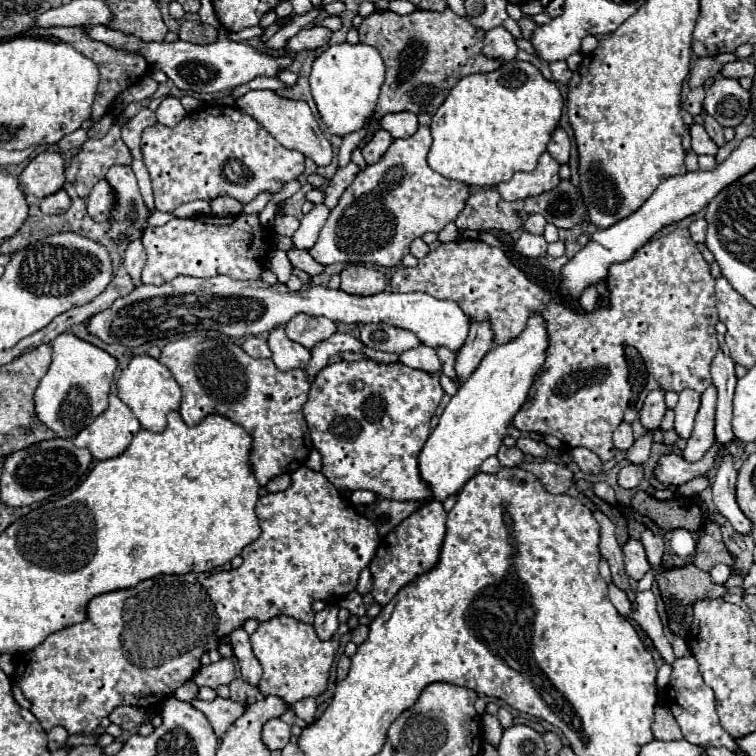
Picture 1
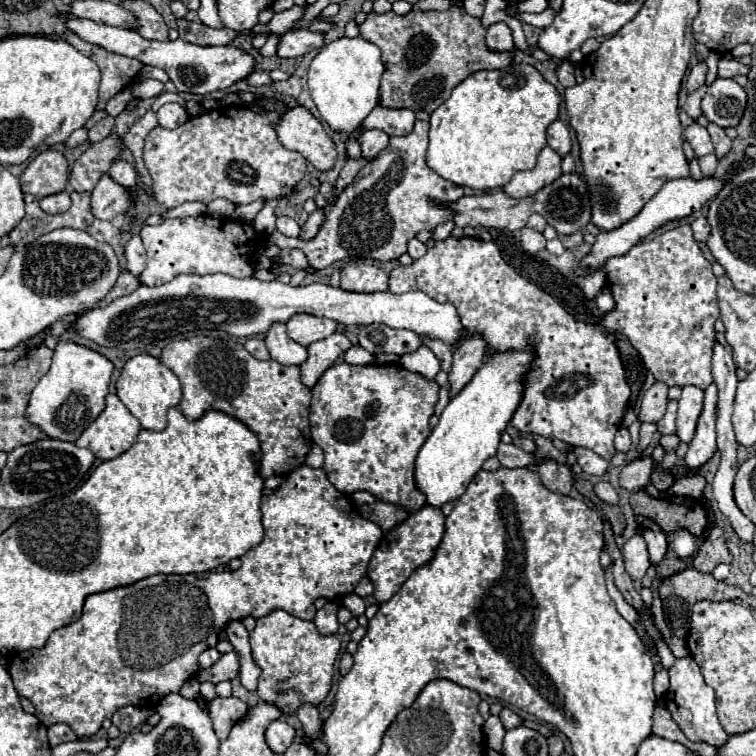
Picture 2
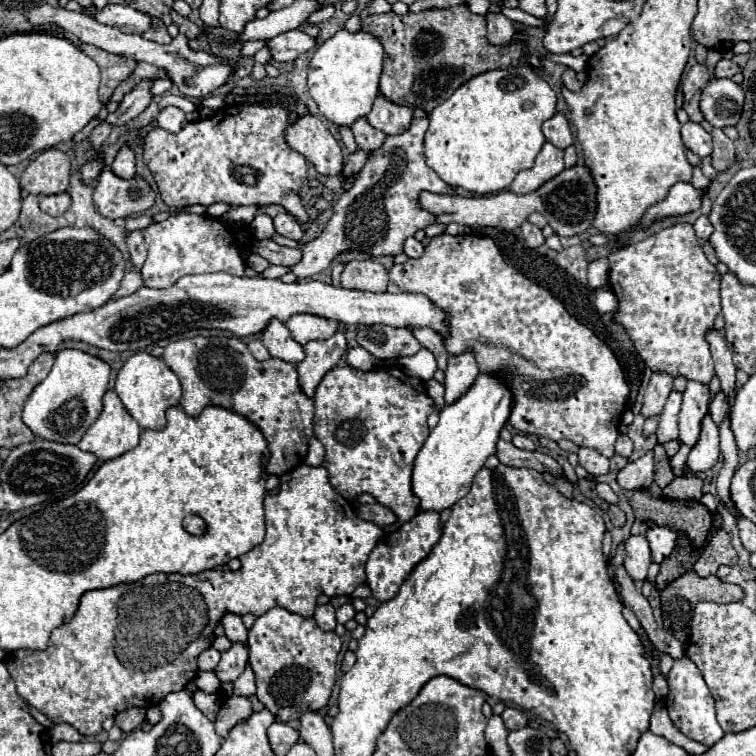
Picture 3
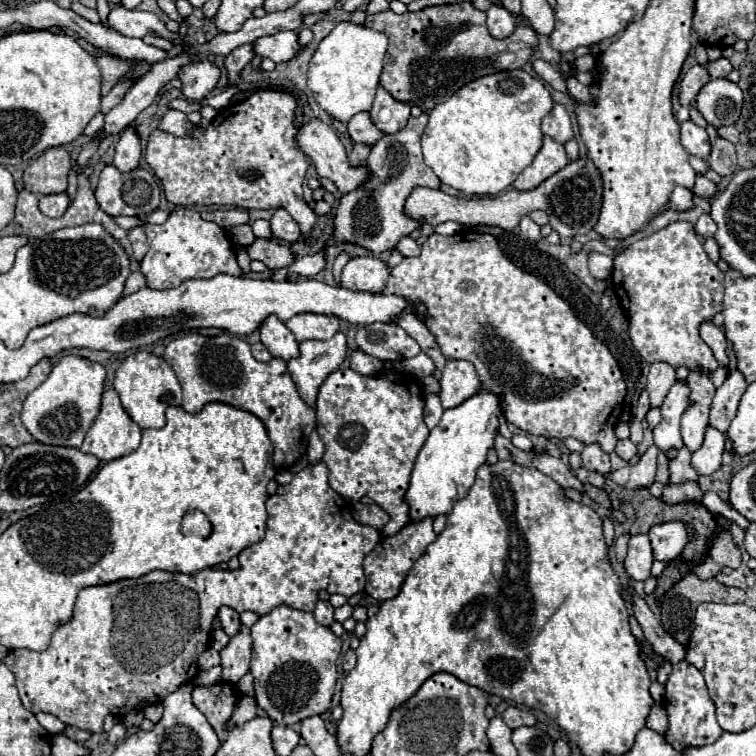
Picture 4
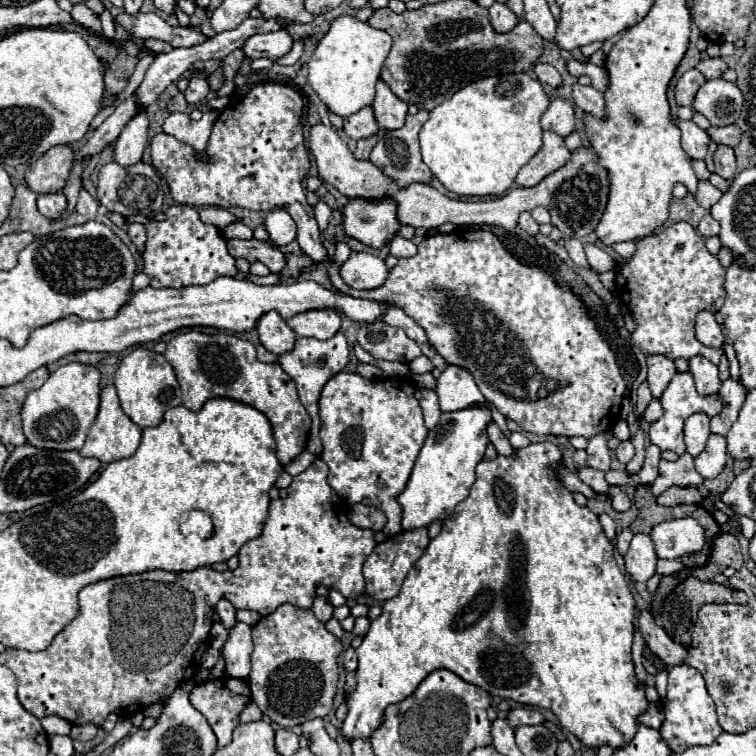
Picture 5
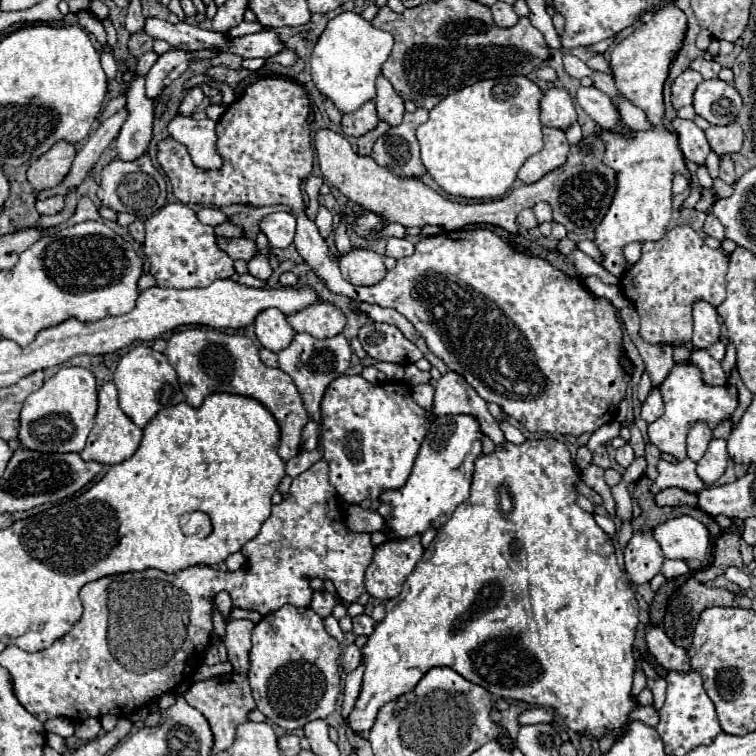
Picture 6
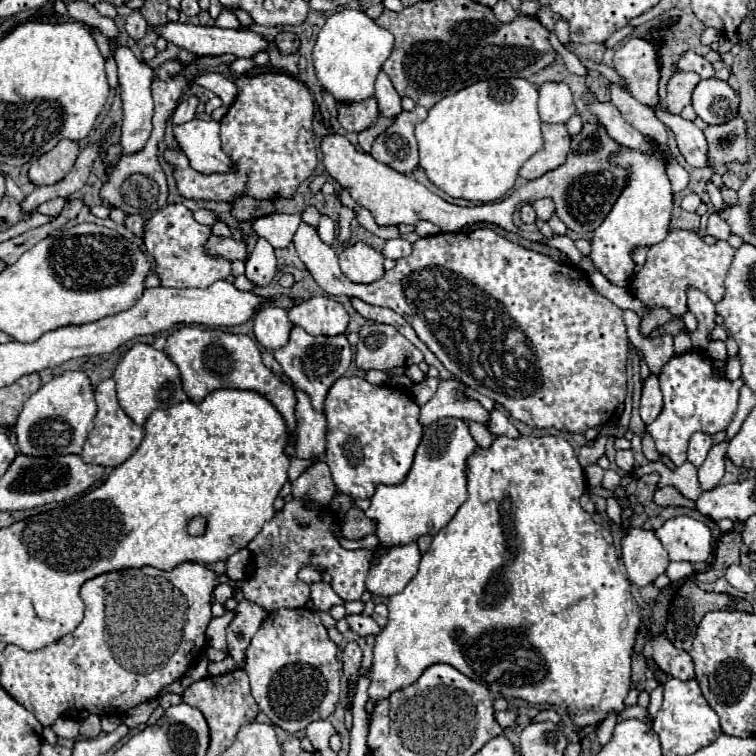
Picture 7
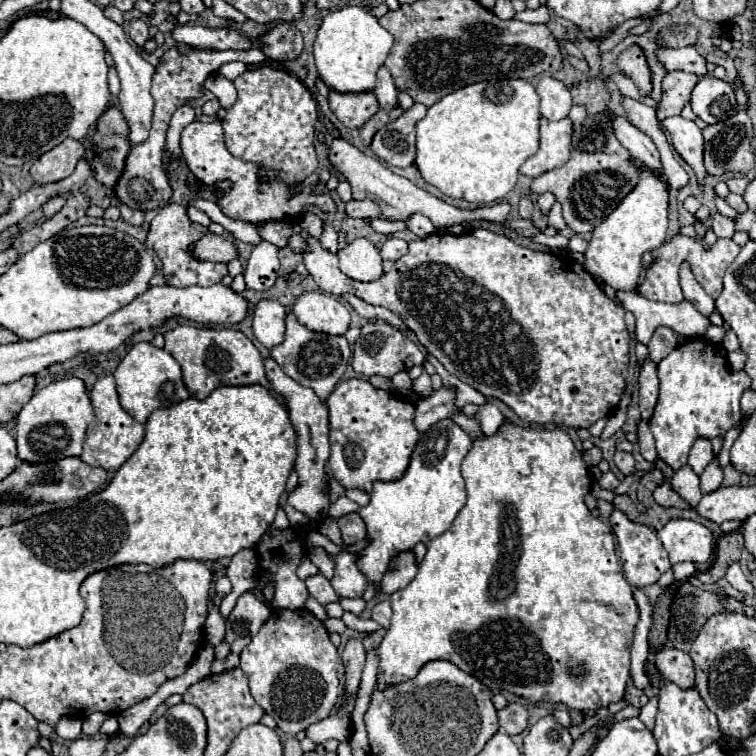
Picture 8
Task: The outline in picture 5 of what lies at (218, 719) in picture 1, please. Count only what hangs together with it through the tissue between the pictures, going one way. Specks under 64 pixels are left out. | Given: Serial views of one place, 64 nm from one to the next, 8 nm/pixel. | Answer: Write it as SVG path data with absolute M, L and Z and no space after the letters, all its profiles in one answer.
M250 700L246 704L246 708L240 712L240 722L252 722L252 720L260 720L262 718L262 712L258 710L258 706Z

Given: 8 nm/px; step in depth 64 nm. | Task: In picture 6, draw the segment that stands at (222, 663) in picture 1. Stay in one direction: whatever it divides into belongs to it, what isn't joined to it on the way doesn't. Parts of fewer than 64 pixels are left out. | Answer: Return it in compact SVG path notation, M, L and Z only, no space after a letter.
M230 620L226 626L224 646L228 650L228 662L232 664L236 674L248 674L250 668L250 636L254 630L254 622L250 620Z

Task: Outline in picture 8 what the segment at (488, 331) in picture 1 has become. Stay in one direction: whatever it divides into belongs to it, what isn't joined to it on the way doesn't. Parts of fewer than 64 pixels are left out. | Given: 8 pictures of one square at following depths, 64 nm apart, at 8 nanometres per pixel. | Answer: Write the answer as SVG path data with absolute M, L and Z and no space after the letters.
M442 386L432 396L428 396L426 400L416 404L416 420L414 422L420 432L426 432L432 424L436 424L442 418L450 418L456 412L460 412L460 408L456 406L456 388Z

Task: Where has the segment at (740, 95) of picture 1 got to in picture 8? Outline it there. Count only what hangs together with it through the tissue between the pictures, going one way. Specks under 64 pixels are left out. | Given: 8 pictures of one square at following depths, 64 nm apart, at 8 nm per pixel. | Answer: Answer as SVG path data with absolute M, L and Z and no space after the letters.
M704 76L692 90L692 110L706 124L718 124L736 114L734 90L728 82Z

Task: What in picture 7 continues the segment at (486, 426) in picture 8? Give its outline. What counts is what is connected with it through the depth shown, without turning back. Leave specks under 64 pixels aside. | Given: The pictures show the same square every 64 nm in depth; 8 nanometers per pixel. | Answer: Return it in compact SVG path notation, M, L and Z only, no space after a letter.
M494 410L490 416L492 416L490 426L488 426L490 434L494 434L494 436L500 434L500 436L508 436L508 438L518 438L520 436L520 432L510 424L510 420L500 410Z

